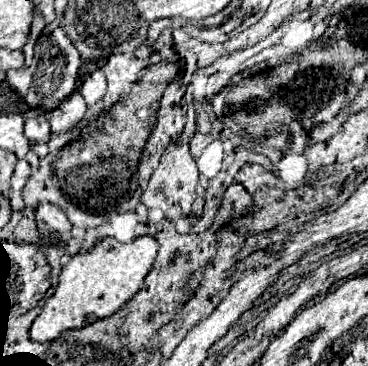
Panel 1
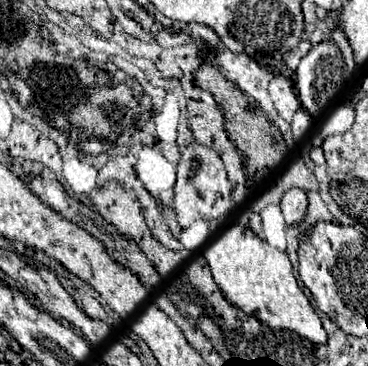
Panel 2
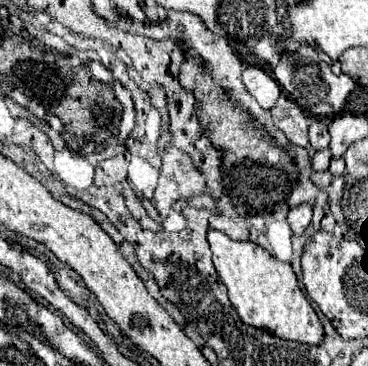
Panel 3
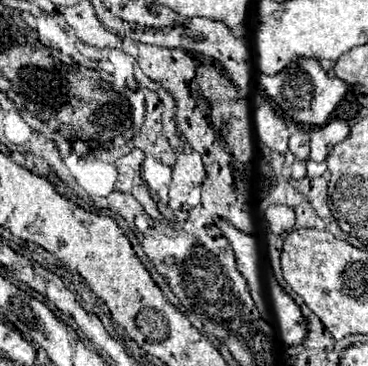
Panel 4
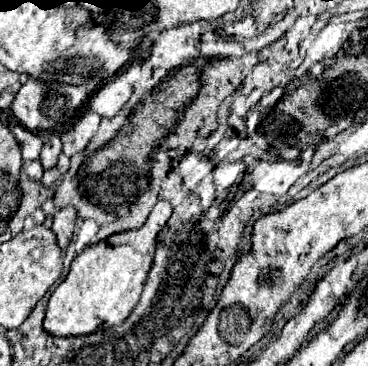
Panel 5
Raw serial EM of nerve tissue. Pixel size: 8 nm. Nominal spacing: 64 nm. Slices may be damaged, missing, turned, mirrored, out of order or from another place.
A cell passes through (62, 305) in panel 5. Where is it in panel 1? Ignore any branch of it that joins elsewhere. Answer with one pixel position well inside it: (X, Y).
(94, 284)

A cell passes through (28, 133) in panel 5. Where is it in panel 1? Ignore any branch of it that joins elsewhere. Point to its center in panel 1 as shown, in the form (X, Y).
(4, 131)

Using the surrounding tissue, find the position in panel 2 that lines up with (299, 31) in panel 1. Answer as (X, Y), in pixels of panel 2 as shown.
(78, 30)

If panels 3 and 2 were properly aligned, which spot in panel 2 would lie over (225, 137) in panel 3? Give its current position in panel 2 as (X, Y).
(244, 143)

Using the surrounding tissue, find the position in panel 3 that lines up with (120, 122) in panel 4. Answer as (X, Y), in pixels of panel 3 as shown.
(107, 127)

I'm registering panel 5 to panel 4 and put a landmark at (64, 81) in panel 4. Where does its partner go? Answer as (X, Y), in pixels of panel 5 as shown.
(315, 87)

